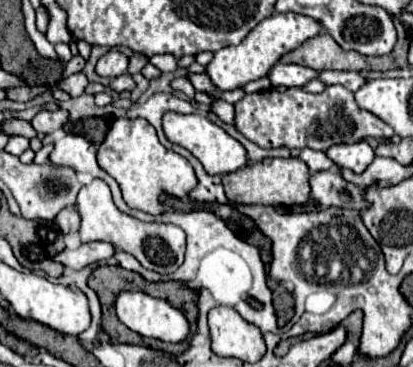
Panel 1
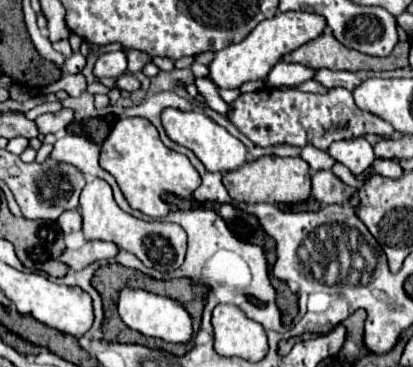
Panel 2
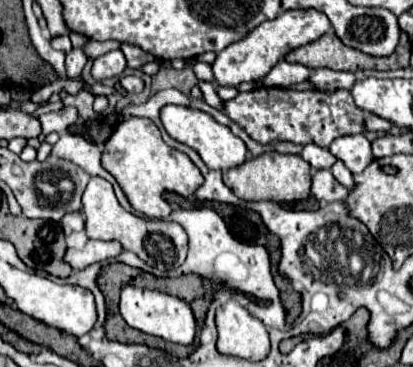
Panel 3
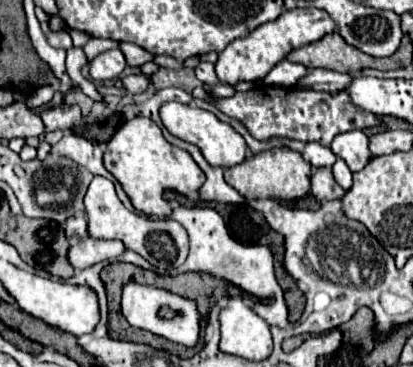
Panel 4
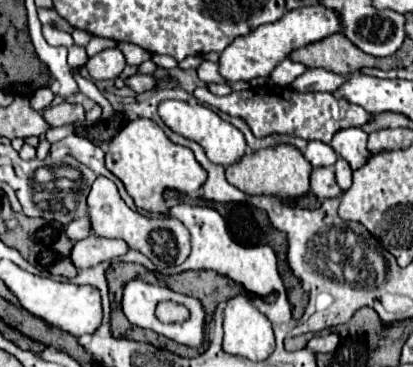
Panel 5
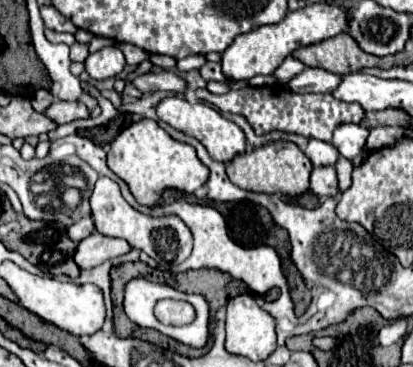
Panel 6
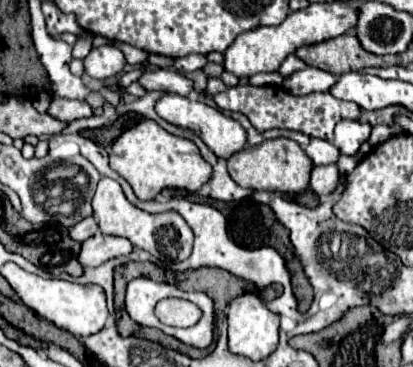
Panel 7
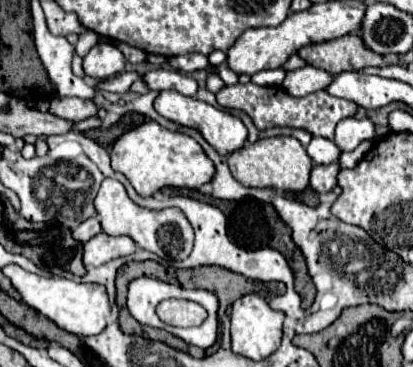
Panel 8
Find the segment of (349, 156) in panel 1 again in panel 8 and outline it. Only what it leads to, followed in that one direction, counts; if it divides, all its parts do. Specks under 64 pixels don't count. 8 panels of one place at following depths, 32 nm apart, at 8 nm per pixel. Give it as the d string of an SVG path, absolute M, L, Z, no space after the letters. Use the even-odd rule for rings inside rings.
M350 116L336 126L334 142L342 152L352 152L360 142L374 140L374 136L376 136L376 124L370 118L360 120L356 116Z

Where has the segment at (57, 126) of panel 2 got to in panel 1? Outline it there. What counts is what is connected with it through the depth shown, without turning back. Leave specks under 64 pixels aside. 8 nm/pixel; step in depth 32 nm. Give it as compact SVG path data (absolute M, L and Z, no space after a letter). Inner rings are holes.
M60 108L56 112L40 112L40 114L36 114L36 118L32 120L32 126L36 128L36 132L50 134L54 130L60 130L66 122L68 122L68 112Z

